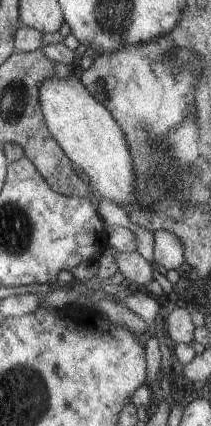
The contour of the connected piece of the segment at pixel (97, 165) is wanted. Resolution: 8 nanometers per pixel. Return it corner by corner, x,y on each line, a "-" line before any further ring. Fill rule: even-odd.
48,78
38,90
46,128
63,152
88,175
90,187
102,199
118,207
133,203
135,198
133,164
121,126
100,101
96,100
78,78

